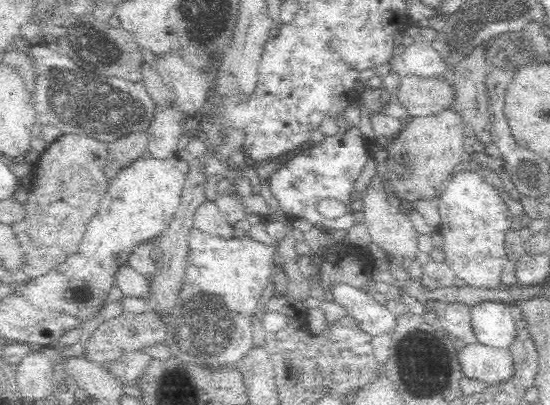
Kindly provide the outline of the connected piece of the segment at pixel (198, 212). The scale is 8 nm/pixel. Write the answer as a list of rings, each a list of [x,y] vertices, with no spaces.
[[[205,199],[197,206],[193,216],[193,226],[201,232],[224,239],[234,237],[235,228],[223,221],[223,215],[217,209],[215,200]]]

